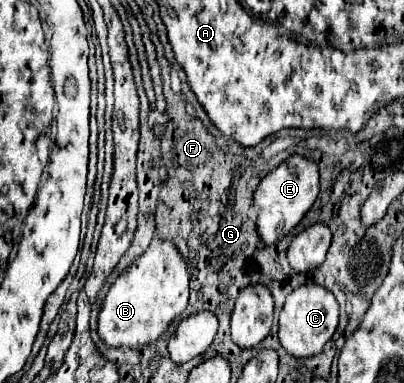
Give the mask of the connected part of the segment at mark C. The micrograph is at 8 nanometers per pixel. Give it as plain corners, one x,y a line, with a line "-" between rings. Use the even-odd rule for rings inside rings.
304,283
296,287
292,295
288,295
282,307
278,337
282,341
282,347
294,357
312,357
324,349
324,345
332,339
336,327
338,327
336,297
326,287
320,287
316,283

